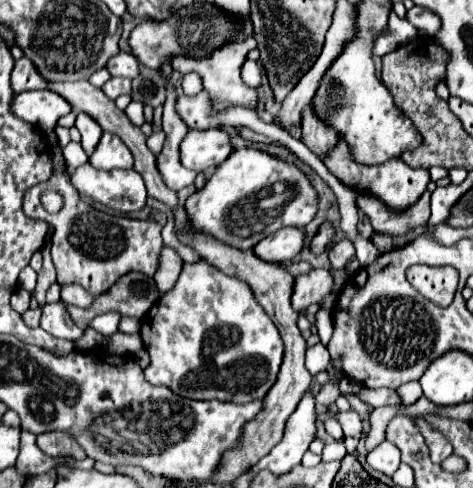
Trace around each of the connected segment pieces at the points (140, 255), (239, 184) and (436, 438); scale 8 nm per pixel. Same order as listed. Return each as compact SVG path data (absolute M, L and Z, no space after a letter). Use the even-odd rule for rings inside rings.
M54 170L40 186L37 184L24 194L23 211L32 219L42 219L54 226L52 234L52 262L56 266L58 284L80 284L92 296L102 294L128 272L144 272L154 276L158 268L158 254L162 248L162 226L154 220L134 220L104 214L84 202L70 182L68 170ZM44 188L54 188L64 196L64 208L58 214L44 210L40 197Z
M238 148L216 168L206 186L188 198L186 212L194 230L212 232L224 244L248 250L284 226L304 228L318 212L318 194L296 164L262 150Z
M420 418L414 420L414 424L418 426L420 434L424 436L426 444L428 444L428 450L430 450L430 458L432 458L432 462L440 464L442 460L446 460L446 458L452 454L452 444L448 442L448 438L446 438L438 428L434 428L430 422L420 420Z

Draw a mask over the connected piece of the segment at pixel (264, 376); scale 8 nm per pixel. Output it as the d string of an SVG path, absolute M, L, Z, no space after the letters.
M184 264L170 292L166 292L140 320L140 336L152 362L144 370L144 378L154 386L166 386L178 396L192 400L232 400L248 402L262 400L278 376L284 344L278 328L262 312L252 296L252 290L242 280L224 276L220 270L204 264Z

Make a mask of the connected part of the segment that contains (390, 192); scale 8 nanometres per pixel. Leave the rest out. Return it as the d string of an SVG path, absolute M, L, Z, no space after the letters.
M338 138L336 146L328 152L328 156L324 156L324 164L326 168L342 182L346 184L348 188L352 190L364 190L366 194L372 194L376 196L378 200L382 200L392 212L404 212L406 208L410 208L412 204L418 202L418 198L424 194L428 182L430 182L430 174L428 170L414 170L410 168L406 162L402 162L400 158L394 158L394 160L388 160L384 164L378 164L378 166L364 166L364 164L358 164L354 158L352 158L352 150L350 146L344 142L344 138Z

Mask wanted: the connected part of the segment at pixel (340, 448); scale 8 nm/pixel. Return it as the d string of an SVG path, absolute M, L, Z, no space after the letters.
M344 438L326 444L324 452L322 452L322 460L342 460L346 456L346 448L344 448Z

